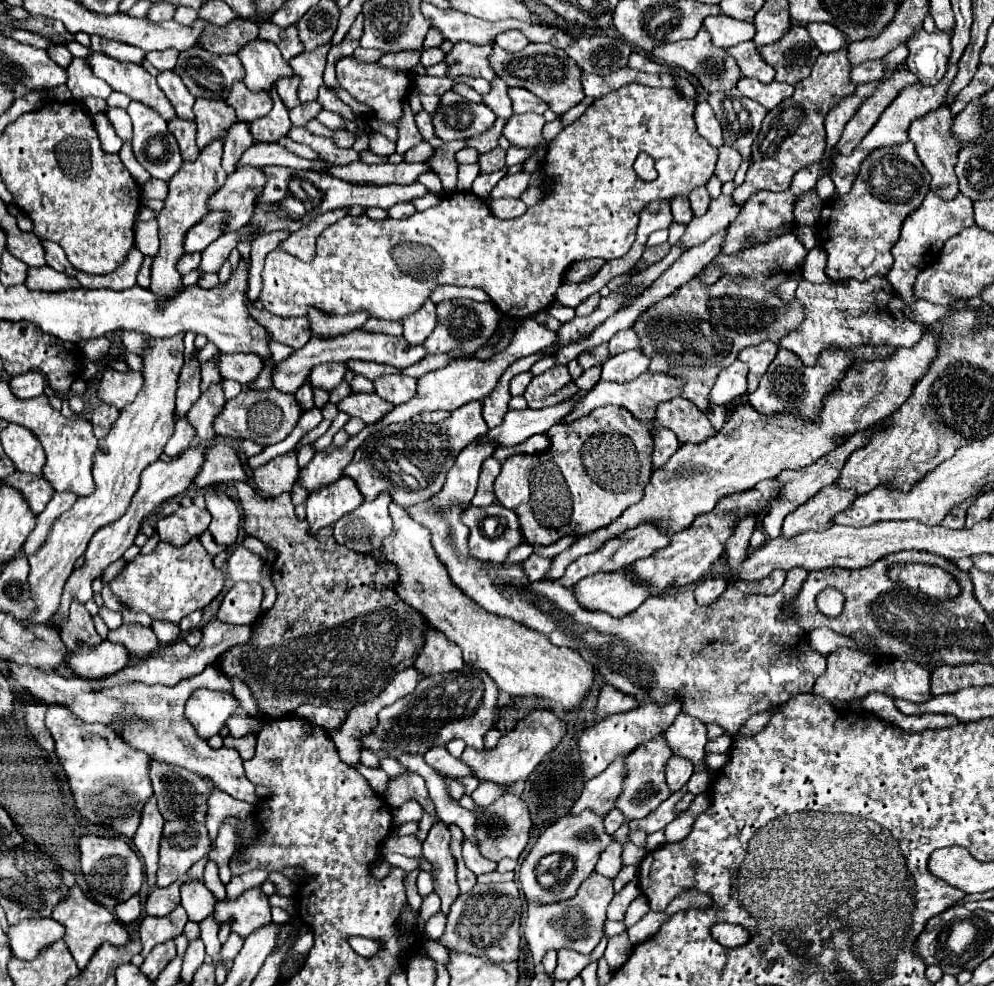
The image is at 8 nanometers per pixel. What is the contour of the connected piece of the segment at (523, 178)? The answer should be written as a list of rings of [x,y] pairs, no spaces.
[[[517,172],[513,176],[505,176],[499,180],[499,184],[489,192],[489,196],[485,198],[487,202],[497,200],[497,198],[519,198],[529,186],[529,174],[525,172]]]

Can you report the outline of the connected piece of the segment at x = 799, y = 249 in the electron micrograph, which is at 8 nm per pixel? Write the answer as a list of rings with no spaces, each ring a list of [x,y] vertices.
[[[791,232],[767,244],[757,244],[757,248],[745,248],[731,256],[721,254],[709,264],[721,268],[721,278],[715,284],[705,284],[699,276],[693,276],[673,296],[649,306],[633,324],[641,340],[641,352],[651,360],[649,370],[685,380],[681,396],[697,404],[716,431],[725,424],[725,408],[709,402],[713,376],[699,376],[699,368],[713,368],[719,358],[737,358],[743,348],[765,340],[779,344],[783,336],[801,326],[805,318],[803,304],[799,300],[785,302],[775,292],[787,280],[803,280],[805,256],[807,250]]]

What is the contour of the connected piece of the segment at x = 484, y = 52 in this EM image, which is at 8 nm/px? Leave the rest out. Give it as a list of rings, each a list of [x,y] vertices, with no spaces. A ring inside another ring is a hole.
[[[455,44],[453,50],[447,54],[447,62],[449,62],[449,78],[455,76],[471,76],[471,78],[485,78],[489,82],[493,82],[497,78],[497,74],[493,72],[491,64],[489,64],[489,54],[491,54],[493,46],[485,44],[485,46],[477,46],[477,44]]]

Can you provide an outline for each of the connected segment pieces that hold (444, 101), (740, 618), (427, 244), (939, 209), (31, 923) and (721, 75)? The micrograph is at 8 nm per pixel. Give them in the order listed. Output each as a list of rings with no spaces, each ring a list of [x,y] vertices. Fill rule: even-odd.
[[[449,90],[441,96],[441,104],[437,114],[433,116],[433,126],[437,138],[449,140],[467,140],[487,132],[495,114],[485,104],[475,104],[465,100],[461,94]]]
[[[423,500],[421,504],[415,504],[413,508],[405,508],[413,520],[423,524],[425,528],[431,530],[431,544],[447,568],[447,574],[451,582],[465,592],[469,598],[473,598],[481,608],[487,612],[495,612],[497,616],[509,618],[529,630],[537,630],[545,634],[553,644],[557,646],[567,646],[575,648],[589,660],[597,672],[603,674],[607,684],[613,684],[617,690],[625,694],[633,694],[639,704],[645,702],[669,702],[673,698],[683,700],[683,712],[689,716],[695,716],[703,720],[705,724],[717,722],[727,734],[737,734],[741,726],[745,724],[747,718],[759,712],[767,712],[773,706],[781,706],[787,702],[791,696],[801,694],[801,692],[811,692],[815,678],[821,676],[825,670],[825,656],[815,652],[809,646],[809,640],[805,632],[801,632],[793,620],[781,622],[783,606],[801,590],[801,584],[805,582],[807,570],[805,568],[793,568],[787,572],[787,580],[783,588],[777,594],[771,596],[751,596],[739,592],[735,586],[725,590],[719,600],[707,608],[697,606],[693,598],[691,588],[681,588],[681,590],[671,590],[663,596],[651,596],[647,598],[641,608],[635,612],[623,616],[623,618],[611,618],[609,614],[603,612],[589,612],[583,610],[573,594],[569,594],[567,588],[563,588],[559,582],[539,582],[531,584],[525,578],[523,564],[489,564],[483,560],[477,560],[469,556],[469,528],[461,522],[461,504],[457,508],[449,508],[449,512],[429,512],[429,500]],[[587,632],[599,632],[605,636],[615,636],[615,640],[609,640],[605,644],[593,646],[591,642],[585,640]]]
[[[625,84],[621,86],[619,90],[613,90],[601,98],[597,98],[589,108],[587,112],[575,120],[571,126],[565,126],[559,136],[549,144],[547,148],[547,156],[545,156],[545,162],[543,162],[543,170],[547,174],[547,178],[551,180],[553,184],[553,190],[549,190],[545,194],[545,198],[527,208],[527,212],[519,218],[513,218],[513,220],[499,220],[491,214],[489,206],[485,204],[483,198],[477,198],[473,192],[453,192],[449,194],[449,198],[443,198],[439,206],[435,208],[429,208],[425,212],[415,212],[413,216],[409,218],[403,218],[403,220],[393,220],[393,218],[387,218],[387,220],[371,220],[367,216],[345,216],[341,218],[339,222],[335,222],[333,226],[325,228],[323,234],[317,238],[317,258],[313,262],[299,262],[297,258],[293,258],[291,254],[283,252],[283,250],[273,250],[269,252],[269,256],[265,258],[265,268],[263,268],[263,290],[261,290],[261,296],[259,300],[263,302],[265,310],[269,310],[271,314],[275,316],[281,316],[281,318],[295,318],[295,316],[303,316],[307,312],[309,306],[317,308],[317,310],[323,310],[327,314],[339,314],[339,316],[345,316],[345,314],[355,314],[355,312],[369,312],[369,316],[373,318],[381,318],[381,320],[401,320],[403,316],[415,312],[421,308],[421,304],[429,298],[431,290],[439,284],[453,284],[453,286],[473,286],[473,288],[481,288],[483,292],[489,294],[491,302],[499,308],[499,312],[507,318],[513,318],[513,320],[525,320],[541,310],[547,310],[547,306],[551,306],[551,302],[555,300],[555,290],[561,286],[561,278],[563,278],[563,272],[573,264],[573,262],[579,262],[579,260],[587,260],[587,258],[603,258],[603,260],[613,260],[613,258],[621,258],[623,254],[629,252],[633,240],[635,240],[635,230],[637,230],[637,224],[639,224],[639,214],[641,210],[653,202],[653,200],[673,200],[675,196],[689,196],[695,188],[699,186],[705,186],[709,182],[709,178],[713,176],[715,172],[715,164],[717,164],[717,148],[711,146],[699,132],[697,132],[697,126],[693,122],[693,110],[695,110],[695,100],[693,98],[685,98],[677,88],[649,88],[649,86],[643,86],[643,84]],[[637,154],[649,154],[655,162],[657,162],[657,180],[655,182],[643,182],[635,170],[633,170],[633,162],[637,158]]]
[[[933,190],[927,192],[921,208],[917,208],[917,212],[909,214],[903,228],[901,228],[901,238],[893,246],[895,264],[887,274],[887,280],[891,282],[895,292],[905,300],[905,304],[917,302],[917,296],[913,292],[913,284],[915,284],[917,274],[921,270],[925,270],[939,256],[943,244],[951,236],[957,236],[963,228],[969,228],[973,224],[975,224],[975,220],[973,220],[973,200],[971,198],[957,194],[953,200],[943,200]]]
[[[27,918],[21,920],[17,926],[11,926],[7,936],[9,946],[17,958],[33,960],[41,954],[41,948],[63,940],[65,928],[53,918]]]
[[[701,28],[697,32],[695,38],[691,40],[681,40],[681,42],[669,42],[669,44],[661,44],[657,48],[653,48],[651,52],[659,62],[663,64],[669,64],[669,66],[681,66],[685,68],[689,74],[693,74],[701,86],[707,90],[707,92],[729,92],[731,88],[735,88],[737,80],[741,78],[741,72],[735,64],[735,60],[723,50],[723,48],[717,48],[713,42],[711,42],[711,36],[705,28]]]

